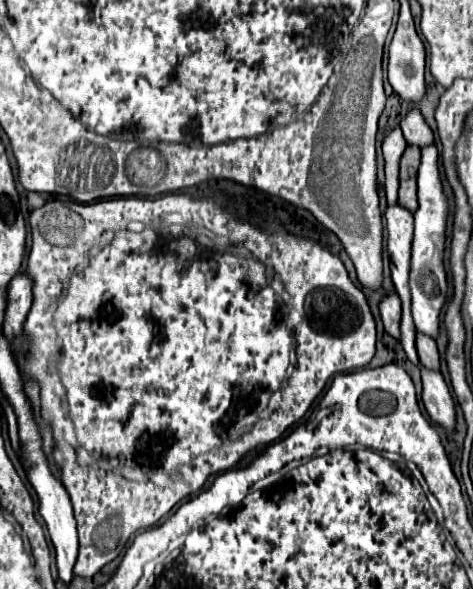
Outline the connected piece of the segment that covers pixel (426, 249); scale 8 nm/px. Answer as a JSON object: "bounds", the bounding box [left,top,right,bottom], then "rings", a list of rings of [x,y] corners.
{"bounds":[412,147,448,339],"rings":[[[436,147],[422,149],[422,161],[418,169],[418,211],[414,213],[414,243],[412,243],[412,317],[416,329],[432,339],[440,333],[440,313],[448,297],[448,277],[444,269],[444,243],[446,243],[446,223],[448,223],[448,199],[442,189],[438,171],[438,151]]]}

